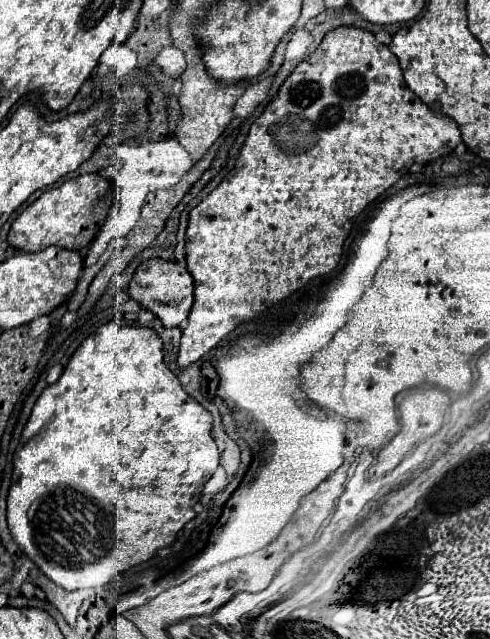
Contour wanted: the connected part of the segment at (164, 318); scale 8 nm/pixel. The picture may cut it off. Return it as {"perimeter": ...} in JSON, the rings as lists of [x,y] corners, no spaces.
{"perimeter":[[[159,257],[143,261],[137,267],[137,271],[129,283],[129,295],[141,307],[155,313],[165,327],[177,327],[181,321],[187,319],[189,309],[193,305],[193,289],[195,289],[195,283],[193,283],[191,273],[187,271],[187,267],[183,267],[177,261],[165,261]]]}

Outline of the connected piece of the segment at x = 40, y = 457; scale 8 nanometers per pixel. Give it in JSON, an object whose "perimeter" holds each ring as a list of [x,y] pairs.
{"perimeter":[[[111,321],[111,323],[103,325],[103,327],[99,327],[93,335],[89,335],[89,337],[77,347],[77,351],[71,355],[67,367],[63,369],[61,377],[59,377],[53,385],[49,385],[49,387],[39,395],[39,399],[37,399],[35,405],[33,405],[33,411],[31,411],[31,415],[29,415],[29,421],[27,421],[23,433],[21,433],[19,447],[17,447],[15,453],[13,453],[13,477],[11,477],[11,487],[9,487],[9,493],[7,493],[7,523],[9,523],[9,531],[11,531],[13,539],[15,539],[15,543],[27,553],[27,557],[29,557],[29,559],[31,559],[55,585],[61,585],[61,587],[67,589],[67,591],[89,589],[89,587],[103,587],[103,585],[107,585],[117,573],[121,573],[121,571],[133,567],[133,565],[139,565],[139,563],[151,559],[151,557],[155,555],[157,549],[163,549],[175,541],[179,531],[183,529],[187,522],[195,517],[193,505],[201,499],[203,485],[211,479],[211,475],[215,473],[217,467],[219,467],[219,449],[217,449],[217,445],[215,445],[215,441],[213,441],[213,437],[211,437],[211,413],[209,413],[201,403],[197,403],[193,397],[189,397],[189,395],[183,391],[179,379],[167,369],[167,365],[165,365],[165,361],[163,361],[163,343],[161,343],[159,335],[157,335],[153,329],[149,329],[149,327],[121,327],[121,325],[117,325],[115,321]]]}

